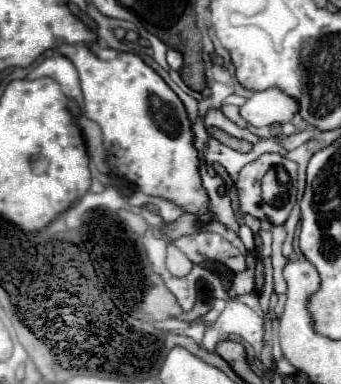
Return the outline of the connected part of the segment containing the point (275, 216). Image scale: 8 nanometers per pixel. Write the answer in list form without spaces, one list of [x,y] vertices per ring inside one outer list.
[[[262,154],[258,160],[244,166],[238,176],[236,188],[240,194],[240,210],[244,214],[252,214],[258,220],[266,218],[272,224],[284,224],[290,210],[282,210],[282,208],[264,204],[262,196],[260,196],[260,180],[272,166],[284,166],[286,172],[292,176],[292,180],[296,178],[296,162],[292,162],[280,154]]]

